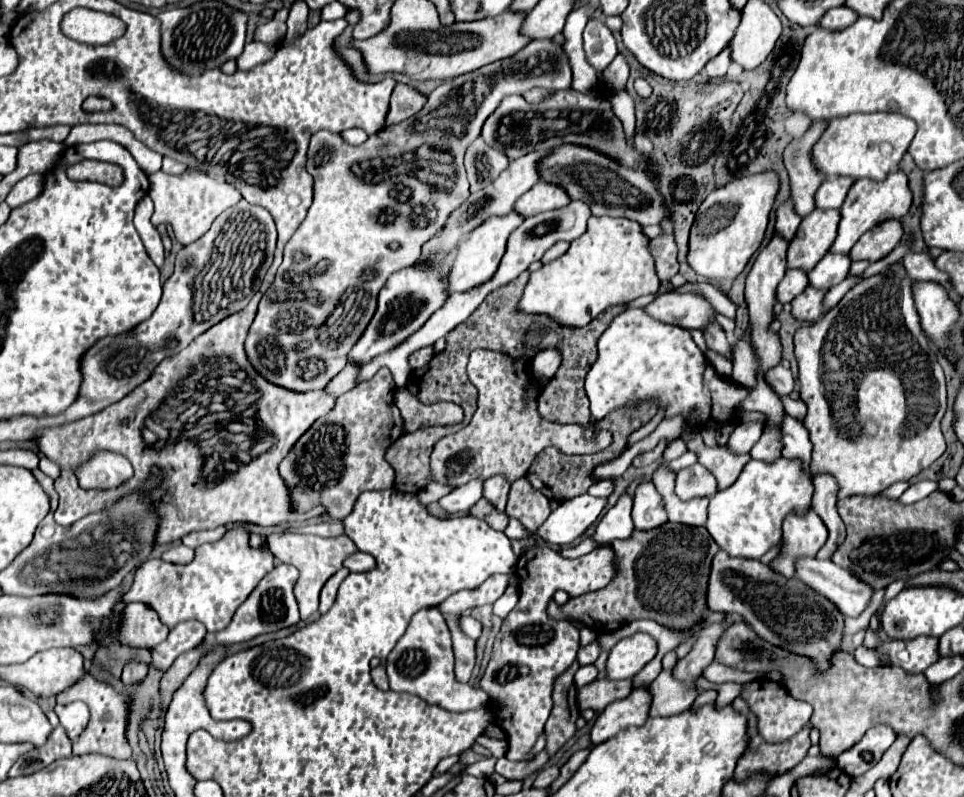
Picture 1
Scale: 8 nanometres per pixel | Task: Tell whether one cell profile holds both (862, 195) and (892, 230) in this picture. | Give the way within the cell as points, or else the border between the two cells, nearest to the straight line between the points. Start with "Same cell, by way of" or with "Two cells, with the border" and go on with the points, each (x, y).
Two cells, with the border (849, 254), (853, 250), (854, 245), (864, 236), (864, 233), (867, 233), (870, 229), (884, 221), (900, 220)

